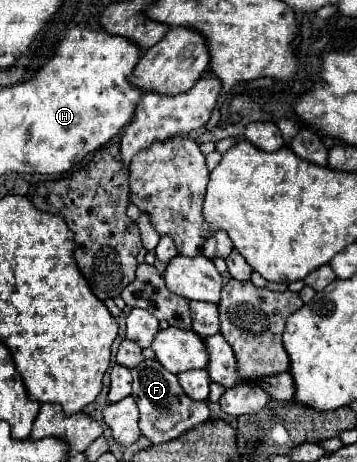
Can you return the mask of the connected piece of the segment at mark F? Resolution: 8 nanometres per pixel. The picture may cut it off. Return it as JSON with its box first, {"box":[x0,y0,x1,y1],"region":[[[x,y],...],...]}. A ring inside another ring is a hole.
{"box":[132,360,210,444],"region":[[[144,360],[140,366],[132,368],[132,376],[134,376],[132,396],[136,398],[138,406],[142,408],[142,426],[154,428],[154,436],[150,436],[152,444],[174,440],[174,438],[182,436],[184,432],[210,420],[208,402],[204,402],[204,400],[194,402],[192,398],[188,398],[182,392],[178,378],[172,372],[168,372],[158,360]],[[154,412],[156,412],[156,420],[154,420]]]}

